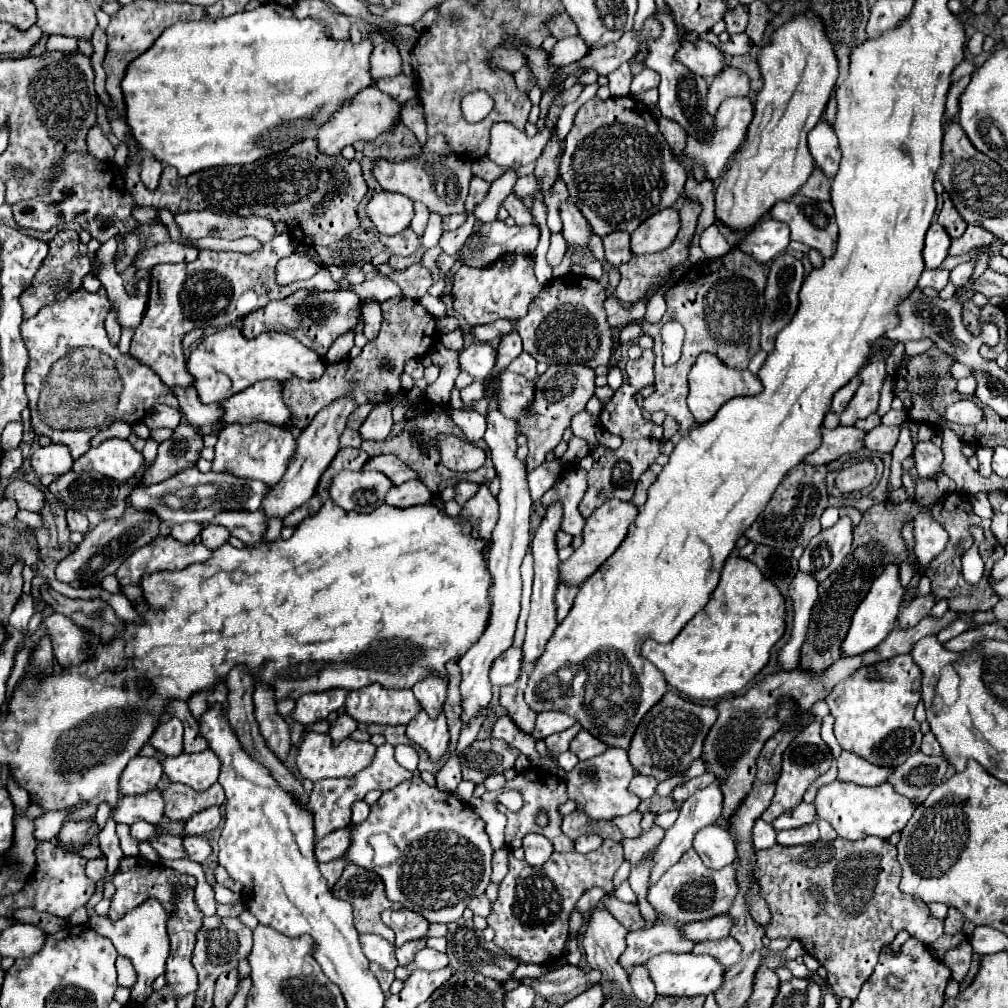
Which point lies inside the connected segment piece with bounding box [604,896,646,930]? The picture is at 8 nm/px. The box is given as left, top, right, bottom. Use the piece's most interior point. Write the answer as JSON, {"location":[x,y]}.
{"location":[628,915]}

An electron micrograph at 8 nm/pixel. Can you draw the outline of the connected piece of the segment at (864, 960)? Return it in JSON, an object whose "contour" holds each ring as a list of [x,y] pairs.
{"contour":[[[868,836],[856,842],[836,838],[834,842],[814,842],[802,846],[774,844],[768,850],[756,854],[754,876],[760,882],[760,896],[768,902],[772,922],[766,926],[766,936],[798,940],[810,956],[814,956],[828,972],[828,986],[836,998],[854,1000],[860,994],[862,984],[870,978],[880,948],[890,944],[900,930],[908,930],[912,938],[924,944],[936,942],[944,934],[944,922],[934,918],[924,902],[908,898],[900,892],[898,882],[902,878],[900,864],[896,860],[896,848],[882,838]]]}

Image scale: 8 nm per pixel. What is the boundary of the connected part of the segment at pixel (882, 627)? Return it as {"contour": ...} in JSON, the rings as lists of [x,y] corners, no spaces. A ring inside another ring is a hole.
{"contour":[[[888,564],[882,570],[882,574],[872,582],[870,592],[866,594],[866,598],[860,602],[858,610],[854,612],[852,626],[848,630],[846,640],[842,642],[844,656],[864,654],[864,652],[876,648],[878,642],[882,642],[892,632],[892,628],[896,626],[896,618],[898,618],[898,610],[900,610],[902,596],[904,596],[904,588],[902,588],[900,578],[898,578],[898,564]]]}

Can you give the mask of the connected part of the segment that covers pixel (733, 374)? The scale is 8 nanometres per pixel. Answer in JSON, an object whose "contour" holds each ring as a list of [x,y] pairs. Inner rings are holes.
{"contour":[[[702,354],[696,360],[696,366],[690,370],[690,394],[688,408],[696,420],[696,424],[704,424],[716,416],[716,412],[732,398],[738,396],[756,396],[762,392],[762,382],[750,370],[728,370],[714,354]]]}

